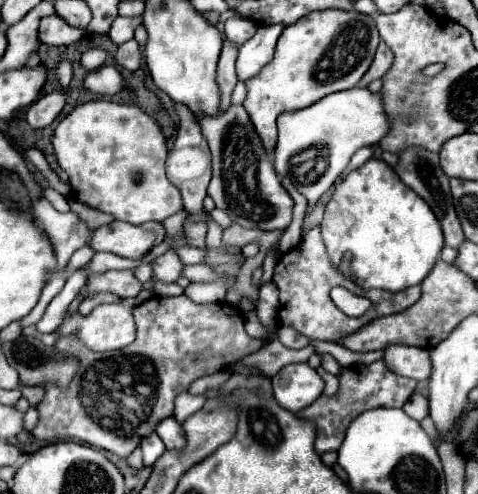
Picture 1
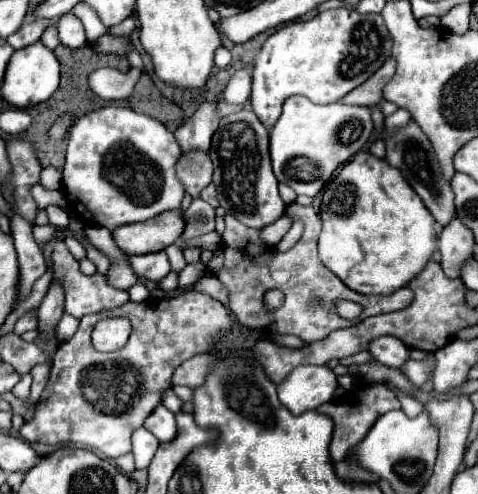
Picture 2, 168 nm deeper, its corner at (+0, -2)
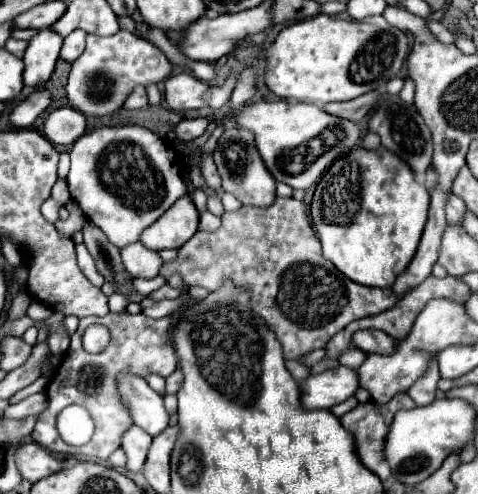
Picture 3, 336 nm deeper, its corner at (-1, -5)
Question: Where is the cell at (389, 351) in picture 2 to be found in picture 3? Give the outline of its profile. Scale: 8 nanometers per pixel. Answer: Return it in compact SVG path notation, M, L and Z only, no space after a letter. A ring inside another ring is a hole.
M359 330L353 334L353 346L357 346L363 352L375 352L375 354L389 354L393 350L395 340L389 338L381 330Z

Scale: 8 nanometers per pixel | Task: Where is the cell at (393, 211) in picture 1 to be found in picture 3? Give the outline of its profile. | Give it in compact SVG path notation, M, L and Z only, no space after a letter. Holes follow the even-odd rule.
M383 146L377 150L353 148L349 154L337 158L317 182L311 200L311 224L323 244L323 256L331 260L339 272L363 286L391 288L397 276L409 266L419 246L427 222L427 210L427 188L415 178L409 166L397 158L397 154Z

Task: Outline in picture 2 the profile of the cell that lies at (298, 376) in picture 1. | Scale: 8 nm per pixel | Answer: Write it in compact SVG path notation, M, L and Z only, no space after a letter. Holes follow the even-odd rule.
M304 365L290 371L288 379L278 385L278 399L294 415L300 415L330 401L336 387L336 375L328 365Z

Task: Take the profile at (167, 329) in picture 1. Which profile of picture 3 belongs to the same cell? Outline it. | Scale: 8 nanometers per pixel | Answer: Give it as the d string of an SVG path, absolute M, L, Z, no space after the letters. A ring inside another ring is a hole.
M123 312L123 314L105 314L101 318L97 318L97 316L83 318L79 322L77 332L71 336L69 352L65 354L63 362L59 364L59 368L55 370L53 378L47 384L49 406L39 416L31 438L37 444L41 444L47 450L57 452L57 454L67 454L67 456L83 454L83 456L91 456L91 458L99 458L99 460L109 458L109 454L121 446L121 434L133 424L129 412L125 410L125 406L121 406L121 400L117 396L115 374L119 374L121 370L129 370L131 374L137 374L143 378L153 374L153 372L167 378L177 368L177 354L175 354L175 346L171 340L171 328L173 328L173 320L169 316L153 320L153 318L147 318L143 314L133 316L133 314ZM91 324L103 324L111 330L111 342L101 354L87 354L81 346L83 330ZM69 404L85 406L89 410L89 416L95 422L93 438L83 446L65 444L55 430L57 414Z

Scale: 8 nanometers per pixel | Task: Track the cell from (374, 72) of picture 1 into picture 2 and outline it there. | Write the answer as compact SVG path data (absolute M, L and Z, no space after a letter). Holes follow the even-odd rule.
M388 57L384 61L384 67L380 67L380 71L376 71L376 75L372 75L372 79L368 79L364 85L350 91L342 101L348 105L366 105L366 107L378 105L382 101L382 87L388 83L388 79L394 75L394 71L396 71L396 61L392 57Z

